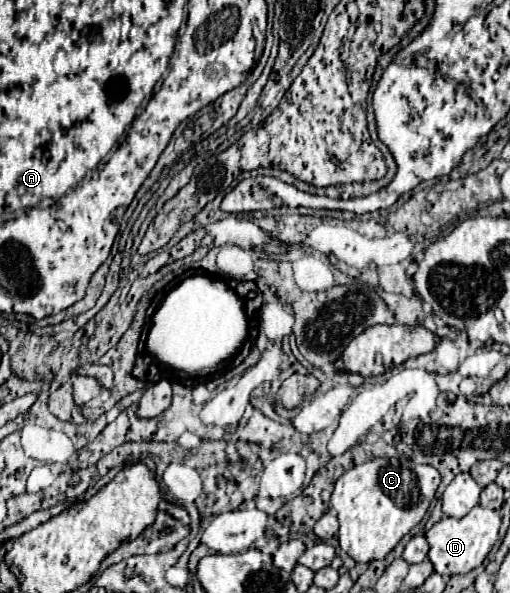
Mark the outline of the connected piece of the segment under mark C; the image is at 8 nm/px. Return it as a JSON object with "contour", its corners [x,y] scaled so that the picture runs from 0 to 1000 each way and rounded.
{"contour":[[[735,772],[676,796],[649,836],[649,857],[665,874],[665,917],[696,948],[751,944],[775,917],[825,880],[853,840],[865,806],[849,786],[825,786],[798,772]]]}

